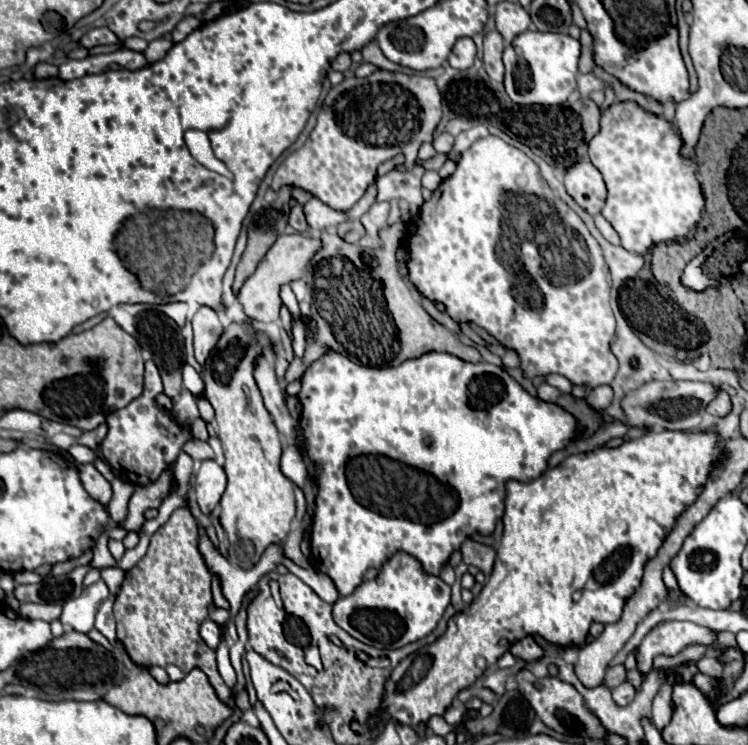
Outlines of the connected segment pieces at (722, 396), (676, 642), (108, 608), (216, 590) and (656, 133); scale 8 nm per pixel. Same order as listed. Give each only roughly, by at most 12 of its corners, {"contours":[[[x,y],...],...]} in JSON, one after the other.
{"contours":[[[724,390],[706,410],[712,416],[728,416],[732,412],[730,396]],[[678,620],[662,622],[640,644],[638,670],[654,656],[674,656],[688,644],[708,644],[716,632]],[[110,594],[96,612],[96,628],[120,646],[112,616],[114,596]],[[212,577],[212,603],[228,610],[229,603],[222,595],[219,580]],[[634,102],[602,112],[588,158],[602,216],[646,254],[704,200],[694,158]]]}

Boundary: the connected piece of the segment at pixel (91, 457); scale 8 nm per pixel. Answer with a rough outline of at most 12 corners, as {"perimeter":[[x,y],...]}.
{"perimeter":[[80,444],[71,446],[68,452],[78,465],[97,459],[92,449]]}

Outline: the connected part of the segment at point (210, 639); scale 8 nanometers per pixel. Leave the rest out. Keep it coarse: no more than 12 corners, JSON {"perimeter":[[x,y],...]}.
{"perimeter":[[204,620],[202,638],[210,648],[220,644],[218,624]]}

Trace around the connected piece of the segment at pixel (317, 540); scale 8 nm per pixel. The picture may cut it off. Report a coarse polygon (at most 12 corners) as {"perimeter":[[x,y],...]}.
{"perimeter":[[428,352],[302,376],[310,562],[438,576],[576,418]]}

